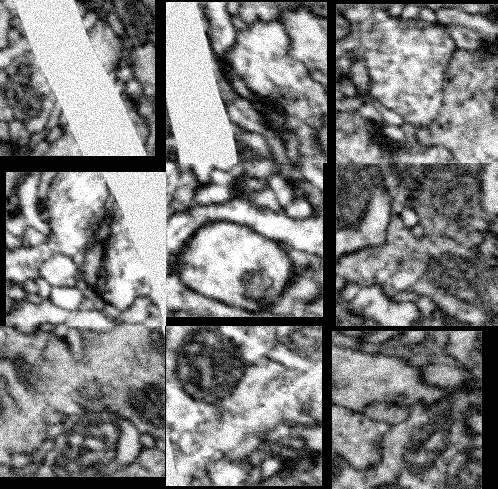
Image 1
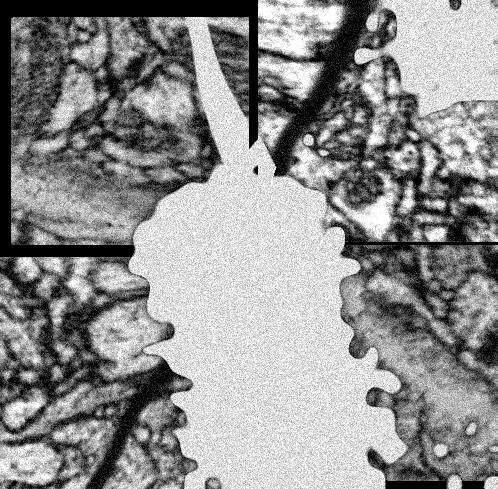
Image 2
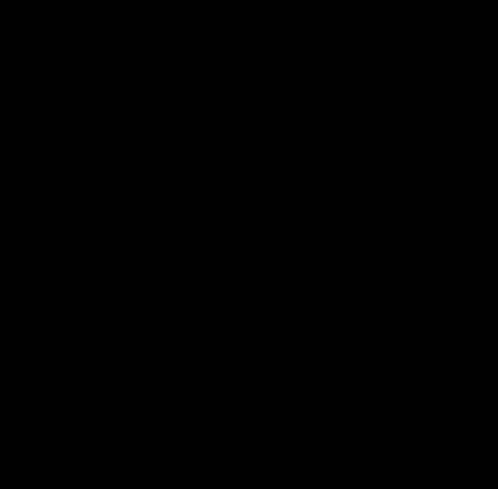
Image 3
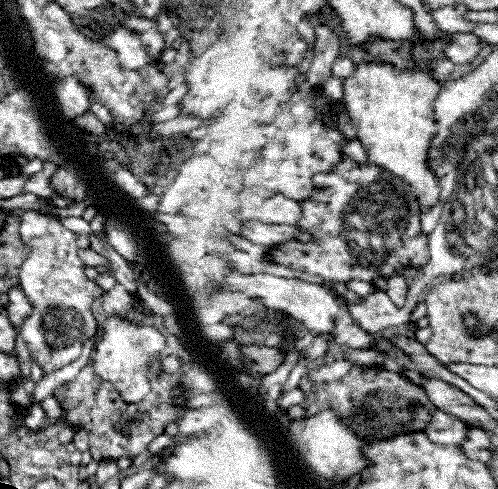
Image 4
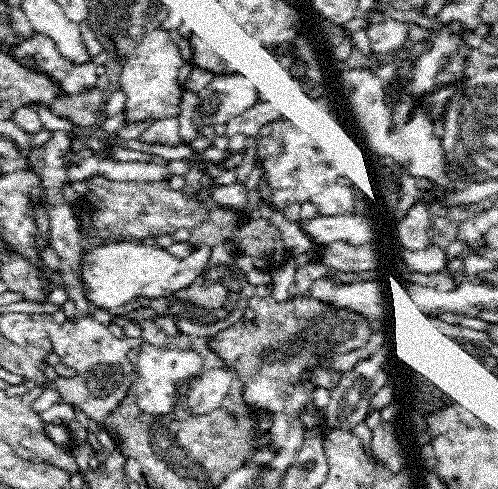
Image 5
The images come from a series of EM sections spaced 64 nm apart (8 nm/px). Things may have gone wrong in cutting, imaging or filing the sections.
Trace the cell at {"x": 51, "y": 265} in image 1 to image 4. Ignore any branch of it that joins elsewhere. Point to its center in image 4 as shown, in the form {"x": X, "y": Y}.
{"x": 263, "y": 235}

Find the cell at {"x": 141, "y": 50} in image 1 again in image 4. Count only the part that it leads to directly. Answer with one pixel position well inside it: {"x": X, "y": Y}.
{"x": 396, "y": 112}

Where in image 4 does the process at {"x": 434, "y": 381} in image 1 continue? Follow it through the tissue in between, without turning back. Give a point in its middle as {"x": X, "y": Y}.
{"x": 460, "y": 48}

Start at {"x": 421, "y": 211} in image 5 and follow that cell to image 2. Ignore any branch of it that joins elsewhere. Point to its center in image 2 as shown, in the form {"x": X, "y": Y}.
{"x": 404, "y": 158}

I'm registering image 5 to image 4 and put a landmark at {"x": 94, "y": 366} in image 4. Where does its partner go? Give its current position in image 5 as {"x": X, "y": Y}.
{"x": 135, "y": 405}

